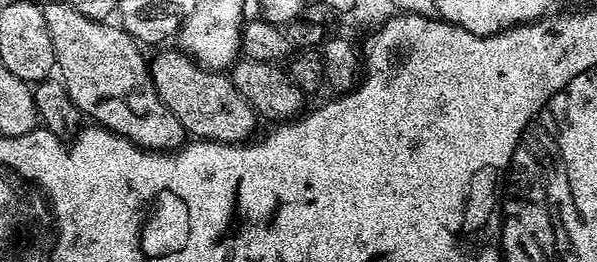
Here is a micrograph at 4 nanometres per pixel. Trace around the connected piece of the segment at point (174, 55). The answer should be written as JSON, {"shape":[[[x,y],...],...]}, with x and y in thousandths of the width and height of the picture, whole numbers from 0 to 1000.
{"shape":[[[303,187],[291,191],[270,198],[250,240],[253,305],[283,431],[290,431],[290,447],[303,462],[308,504],[328,534],[412,550],[429,511],[430,443],[420,397],[397,355],[379,282],[348,271]]]}

